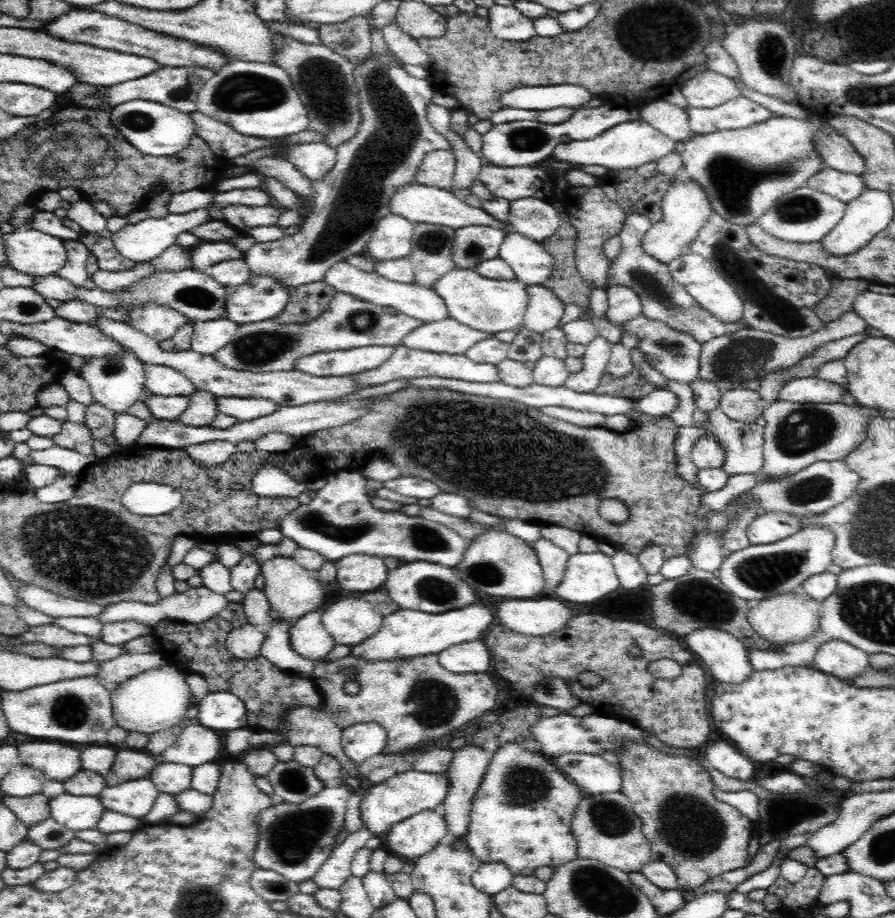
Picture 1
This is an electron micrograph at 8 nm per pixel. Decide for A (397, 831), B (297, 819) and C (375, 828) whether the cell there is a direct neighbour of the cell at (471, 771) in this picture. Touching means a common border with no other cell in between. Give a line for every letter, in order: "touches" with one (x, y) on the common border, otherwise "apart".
A: touches (446, 827)
B: apart
C: touches (447, 786)

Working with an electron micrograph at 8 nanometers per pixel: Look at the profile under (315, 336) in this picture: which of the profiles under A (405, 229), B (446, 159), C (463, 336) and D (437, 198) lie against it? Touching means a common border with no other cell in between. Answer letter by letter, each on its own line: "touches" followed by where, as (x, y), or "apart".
A: apart
B: apart
C: touches (407, 333)
D: apart

